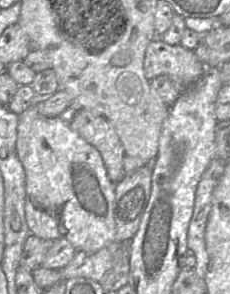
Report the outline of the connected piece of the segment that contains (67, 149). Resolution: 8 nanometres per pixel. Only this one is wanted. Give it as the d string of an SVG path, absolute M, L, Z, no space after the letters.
M36 105L28 108L18 115L16 153L25 172L25 217L31 235L45 240L65 239L69 241L77 251L95 253L100 249L116 241L116 223L114 217L115 191L114 184L110 181L103 160L97 149L84 140L70 126L67 117L46 118L39 114Z

